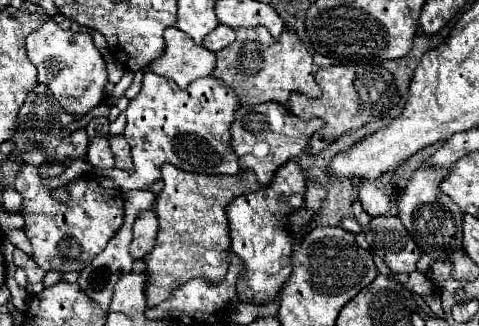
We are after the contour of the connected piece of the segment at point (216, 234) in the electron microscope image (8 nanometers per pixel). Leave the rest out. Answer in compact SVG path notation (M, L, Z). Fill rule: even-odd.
M165 164L161 172L165 188L159 194L155 206L159 216L159 234L153 252L145 258L149 276L147 298L157 302L169 300L179 286L193 278L203 278L211 284L223 282L229 268L227 252L231 246L229 220L225 208L237 196L257 192L261 188L251 170L247 170L247 188L243 170L235 176L203 176L183 172L171 164Z

